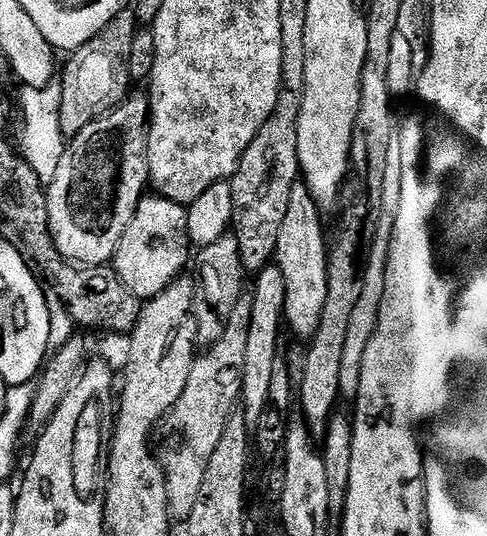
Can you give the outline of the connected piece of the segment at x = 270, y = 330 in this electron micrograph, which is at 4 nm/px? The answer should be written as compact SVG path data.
M264 266L254 277L255 289L250 289L253 300L252 316L248 322L248 338L245 343L245 366L241 408L246 419L255 422L269 408L269 382L273 372L273 362L277 359L277 334L279 324L284 323L283 307L285 306L285 280L281 278L278 266Z

